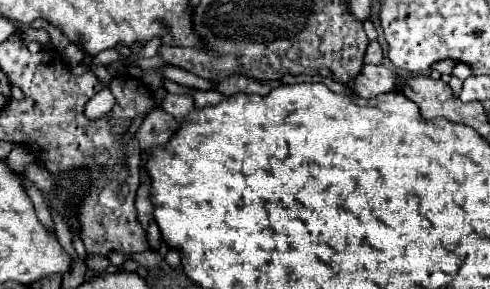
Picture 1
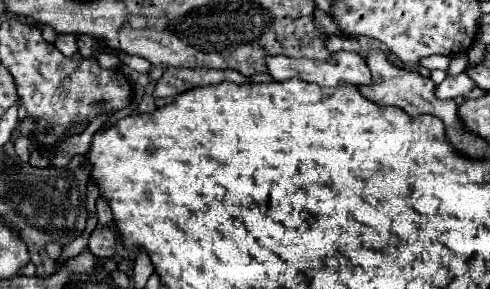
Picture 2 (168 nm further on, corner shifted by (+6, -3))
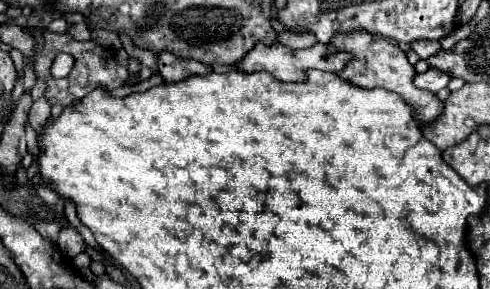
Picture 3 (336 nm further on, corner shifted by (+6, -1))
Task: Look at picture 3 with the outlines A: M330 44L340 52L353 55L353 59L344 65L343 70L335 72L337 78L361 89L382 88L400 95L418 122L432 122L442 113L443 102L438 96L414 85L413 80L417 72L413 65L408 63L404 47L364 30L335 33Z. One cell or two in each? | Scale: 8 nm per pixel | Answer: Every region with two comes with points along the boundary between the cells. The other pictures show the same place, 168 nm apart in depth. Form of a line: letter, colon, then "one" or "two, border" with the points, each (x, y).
A: one

